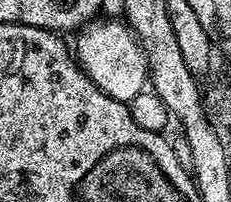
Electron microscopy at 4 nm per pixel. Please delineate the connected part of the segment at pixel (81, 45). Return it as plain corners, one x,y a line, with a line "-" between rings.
96,18
74,33
73,55
83,73
105,94
130,102
148,87
147,57
134,32
122,19

